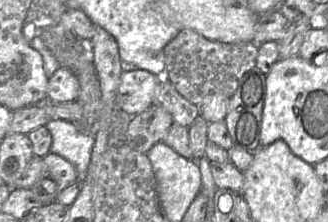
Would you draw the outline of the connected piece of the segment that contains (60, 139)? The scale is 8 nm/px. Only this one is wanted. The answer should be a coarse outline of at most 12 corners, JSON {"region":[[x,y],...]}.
{"region":[[50,120],[50,152],[68,160],[82,183],[95,137],[70,121]]}

